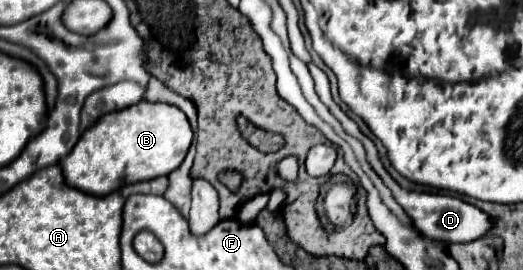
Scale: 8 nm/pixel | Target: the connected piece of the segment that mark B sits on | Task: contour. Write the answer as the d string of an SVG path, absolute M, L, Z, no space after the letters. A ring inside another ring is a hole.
M139 102L137 106L129 106L129 110L121 110L121 114L109 114L109 118L101 118L89 134L83 134L81 140L75 144L75 150L61 160L61 168L69 186L79 188L93 196L105 196L115 190L121 190L127 184L151 180L157 176L167 176L177 170L187 156L193 142L193 130L187 116L169 104L153 104L153 102Z

